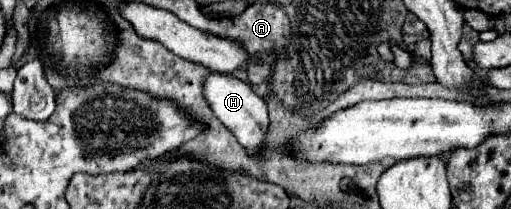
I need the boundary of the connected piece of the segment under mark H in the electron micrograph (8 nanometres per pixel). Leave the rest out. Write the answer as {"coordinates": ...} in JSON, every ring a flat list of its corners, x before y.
{"coordinates":[[209,72,205,76,203,82,203,96,209,102,213,114,237,136,237,140,249,150,249,152,257,152,263,146,265,140,265,130,269,124,267,118,267,106,265,100,259,98,251,86,235,76,227,76,227,74,219,74,219,72]]}

